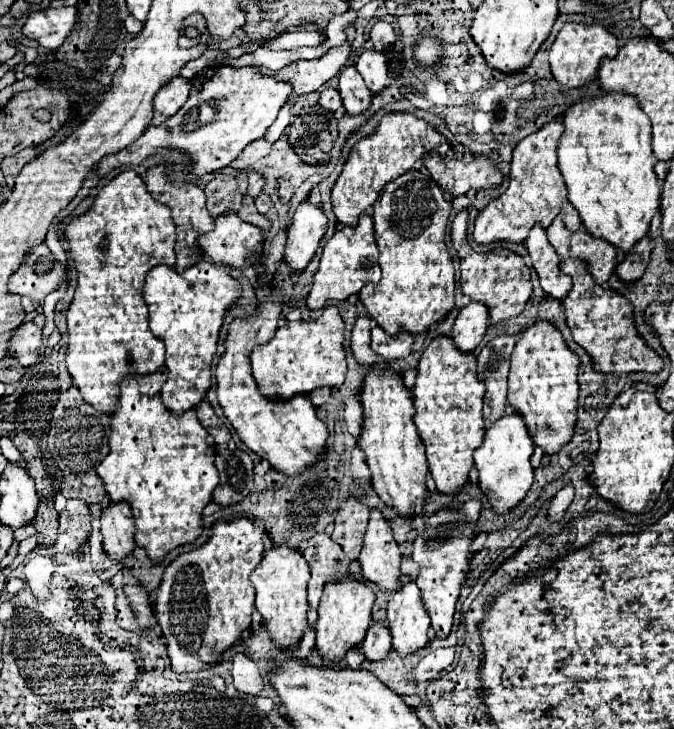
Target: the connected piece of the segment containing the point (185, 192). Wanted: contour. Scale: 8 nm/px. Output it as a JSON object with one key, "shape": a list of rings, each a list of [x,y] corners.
{"shape":[[[158,165],[158,167],[154,167],[154,169],[148,171],[148,175],[146,175],[146,187],[148,187],[150,195],[158,203],[170,207],[170,211],[172,211],[172,217],[174,217],[174,223],[176,223],[176,229],[178,229],[178,241],[176,241],[176,257],[178,257],[178,261],[176,261],[176,271],[182,273],[184,269],[196,265],[198,259],[200,259],[198,237],[214,229],[214,219],[208,215],[208,209],[204,207],[204,201],[206,201],[204,191],[200,187],[196,187],[196,185],[176,187],[172,183],[168,183],[166,181],[166,167],[164,165]]]}

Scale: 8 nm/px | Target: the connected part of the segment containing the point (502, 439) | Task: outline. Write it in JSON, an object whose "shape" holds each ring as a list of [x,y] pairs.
{"shape":[[[508,411],[508,415],[498,421],[498,425],[490,427],[484,435],[482,447],[474,451],[474,461],[478,469],[478,485],[482,493],[488,497],[488,503],[496,515],[504,515],[512,511],[520,501],[526,499],[526,493],[534,481],[534,469],[530,465],[530,457],[534,451],[534,443],[526,433],[522,417],[518,413]]]}

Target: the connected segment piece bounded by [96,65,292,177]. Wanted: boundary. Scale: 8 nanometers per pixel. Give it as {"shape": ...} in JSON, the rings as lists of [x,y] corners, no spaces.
{"shape":[[[210,67],[206,75],[192,79],[188,101],[176,115],[172,115],[158,127],[150,125],[130,147],[104,157],[96,165],[96,171],[100,175],[106,175],[108,171],[124,165],[140,165],[144,159],[156,155],[156,149],[176,149],[188,157],[190,165],[186,171],[194,177],[214,173],[234,161],[246,145],[266,133],[266,129],[278,117],[282,105],[288,101],[290,93],[292,87],[288,83],[260,75],[252,67]]]}

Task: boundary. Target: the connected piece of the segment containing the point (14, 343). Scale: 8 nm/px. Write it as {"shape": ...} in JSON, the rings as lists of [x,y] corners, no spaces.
{"shape":[[[24,323],[16,329],[14,339],[8,343],[8,349],[14,351],[16,359],[24,365],[36,365],[42,349],[42,329],[36,323]]]}

